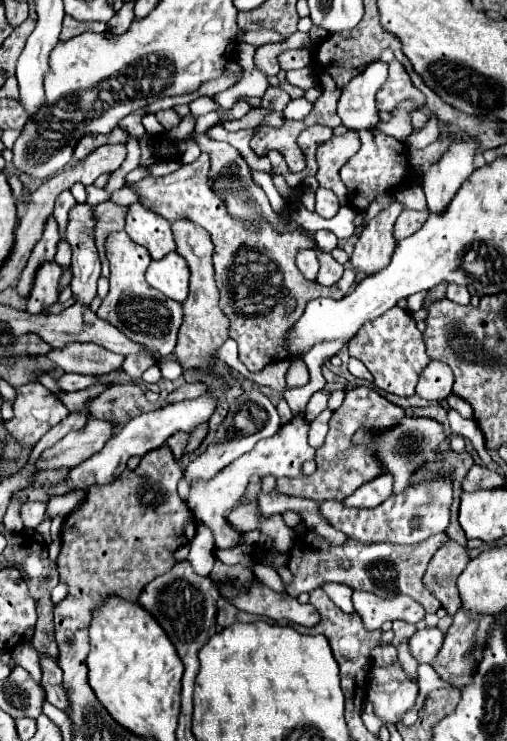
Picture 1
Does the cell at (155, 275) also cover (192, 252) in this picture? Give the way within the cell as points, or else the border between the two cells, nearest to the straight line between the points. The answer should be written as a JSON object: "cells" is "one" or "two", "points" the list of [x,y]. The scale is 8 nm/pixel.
{"cells":"two","points":[[176,250],[176,253],[179,253],[186,260],[186,263],[188,264],[190,270],[188,298],[182,304]]}

